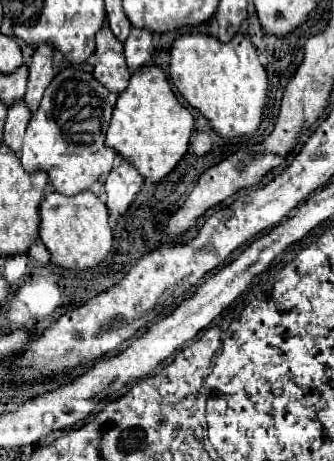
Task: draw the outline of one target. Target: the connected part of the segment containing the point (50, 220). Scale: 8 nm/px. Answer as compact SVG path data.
M82 190L76 196L64 196L50 192L40 202L40 240L50 252L50 260L56 266L72 272L98 266L112 248L112 228L108 224L108 210L100 196L90 190Z

